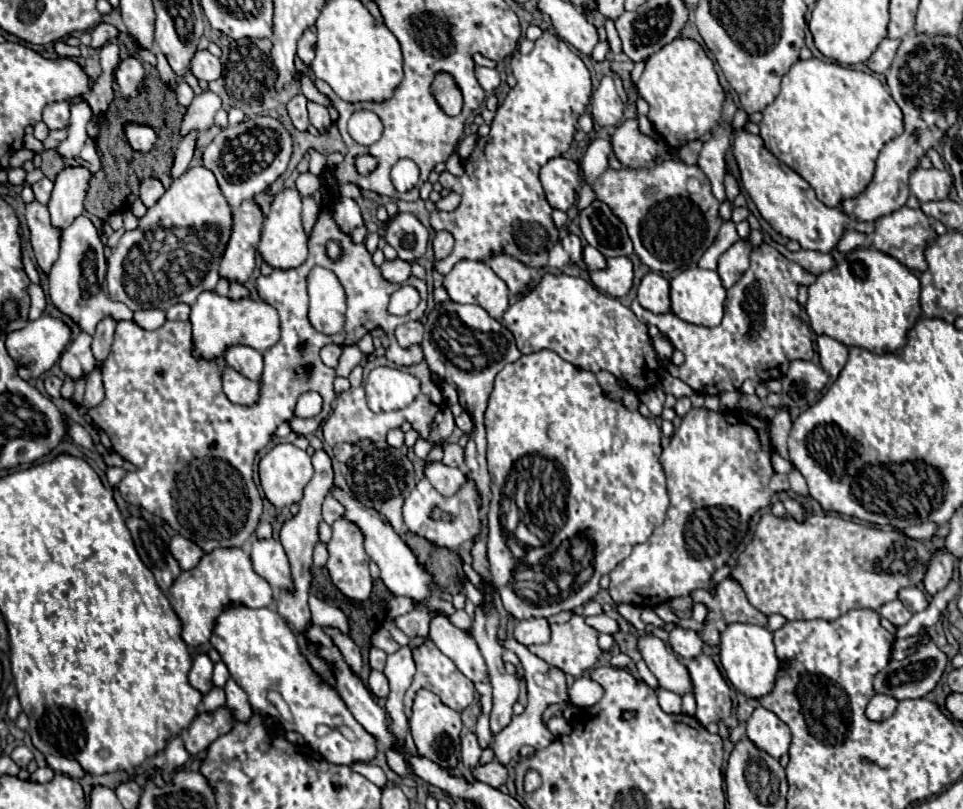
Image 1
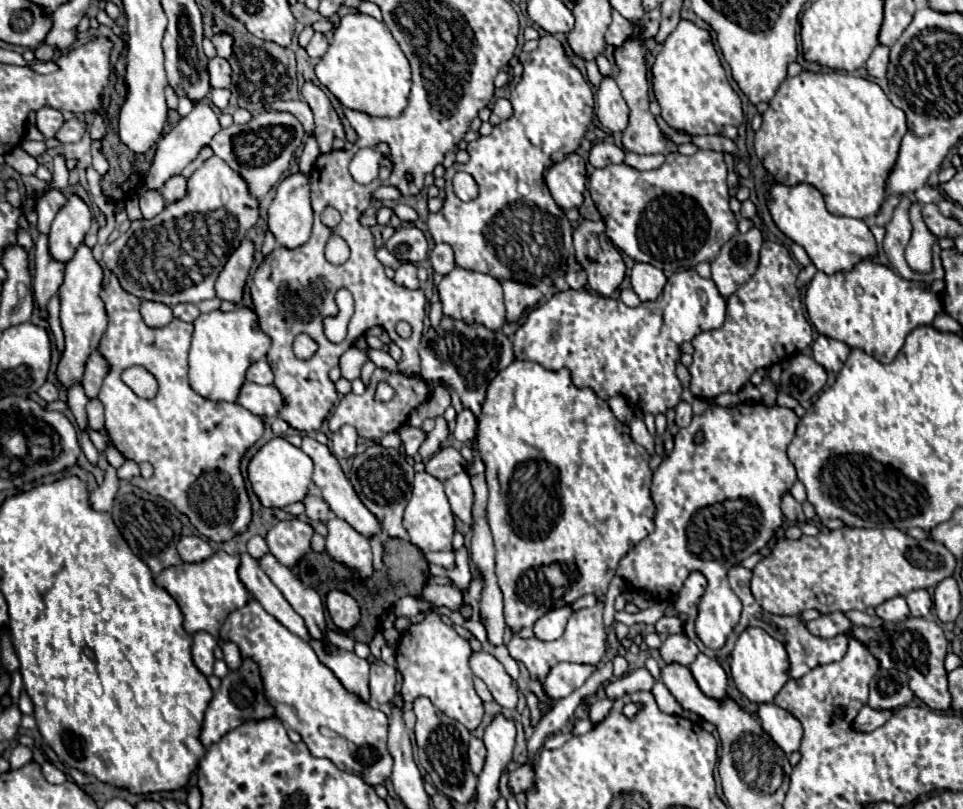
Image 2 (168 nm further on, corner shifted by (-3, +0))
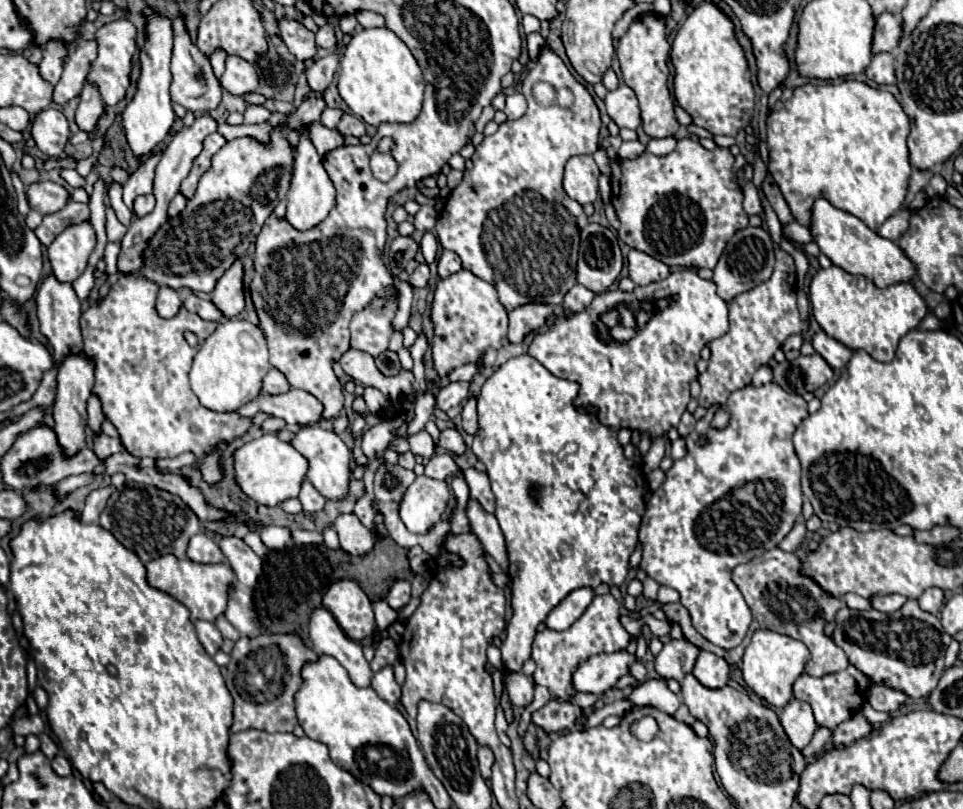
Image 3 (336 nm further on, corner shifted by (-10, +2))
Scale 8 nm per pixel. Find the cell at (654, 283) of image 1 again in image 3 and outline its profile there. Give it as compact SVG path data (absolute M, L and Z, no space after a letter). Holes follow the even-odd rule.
M631 250L627 260L629 260L629 278L637 286L647 286L647 284L665 280L669 276L669 268L645 252Z

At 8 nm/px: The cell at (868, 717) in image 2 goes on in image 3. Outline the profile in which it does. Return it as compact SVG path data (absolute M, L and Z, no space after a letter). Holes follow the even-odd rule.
M855 712L847 722L839 724L835 728L835 734L831 738L831 742L839 742L839 746L849 746L851 742L869 736L873 732L871 722L863 716L863 712Z

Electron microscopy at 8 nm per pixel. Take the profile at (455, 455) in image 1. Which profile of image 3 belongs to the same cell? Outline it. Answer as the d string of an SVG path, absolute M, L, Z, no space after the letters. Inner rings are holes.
M451 452L445 454L435 454L427 464L425 464L425 476L435 478L435 480L447 480L459 470L455 456Z

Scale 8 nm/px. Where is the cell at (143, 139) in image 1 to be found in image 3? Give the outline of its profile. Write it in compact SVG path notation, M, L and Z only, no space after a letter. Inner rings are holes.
M145 6L143 22L145 22L145 30L143 30L145 40L139 52L141 76L137 80L137 92L123 112L123 128L135 156L149 154L159 142L163 142L175 120L175 112L171 108L171 96L169 96L169 86L171 86L169 62L171 62L171 50L173 50L171 20L157 8Z

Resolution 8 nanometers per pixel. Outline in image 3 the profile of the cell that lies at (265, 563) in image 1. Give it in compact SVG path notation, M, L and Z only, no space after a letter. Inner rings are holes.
M323 606L311 612L309 640L313 642L313 650L317 654L327 654L327 656L337 658L341 666L347 668L355 686L363 688L371 684L373 672L369 668L369 662L363 658L361 644L347 638L343 630L339 628L337 620L333 618L333 614Z

